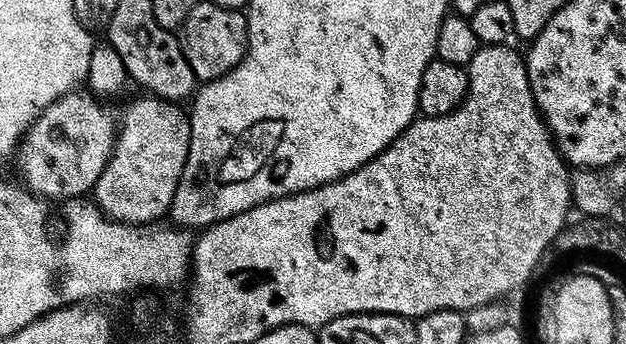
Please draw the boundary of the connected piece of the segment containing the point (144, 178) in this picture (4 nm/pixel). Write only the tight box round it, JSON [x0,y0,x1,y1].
[95,96,191,226]

